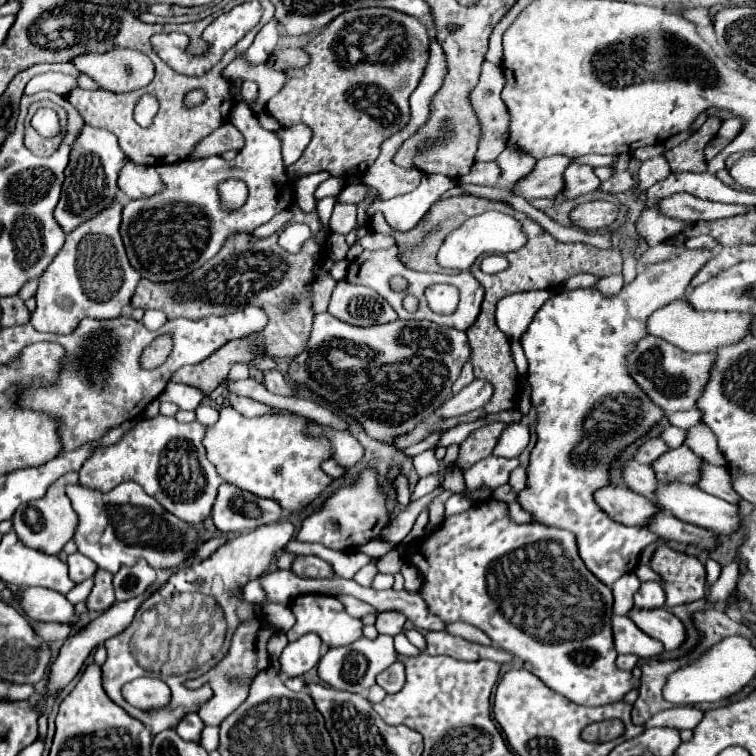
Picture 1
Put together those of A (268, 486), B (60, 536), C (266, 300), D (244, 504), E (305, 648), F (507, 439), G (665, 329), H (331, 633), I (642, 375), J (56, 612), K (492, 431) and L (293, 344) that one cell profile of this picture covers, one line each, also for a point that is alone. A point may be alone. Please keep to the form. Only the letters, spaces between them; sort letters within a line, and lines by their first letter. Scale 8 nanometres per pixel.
A
B
C L
D
E
F
G
H
I
J
K

